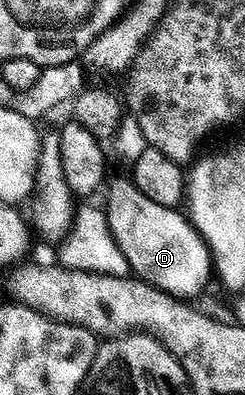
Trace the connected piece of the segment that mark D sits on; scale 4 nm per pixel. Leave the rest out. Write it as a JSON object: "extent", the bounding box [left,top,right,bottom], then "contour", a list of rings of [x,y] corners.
{"extent":[105,192,213,299],"contour":[[[110,192],[105,212],[112,235],[127,257],[130,270],[140,280],[175,298],[193,299],[191,297],[199,294],[213,277],[213,262],[212,252],[192,222],[182,212],[158,205],[146,195],[141,211],[129,211],[129,199],[125,199],[121,211],[117,211],[117,203],[121,203],[121,199]]]}

